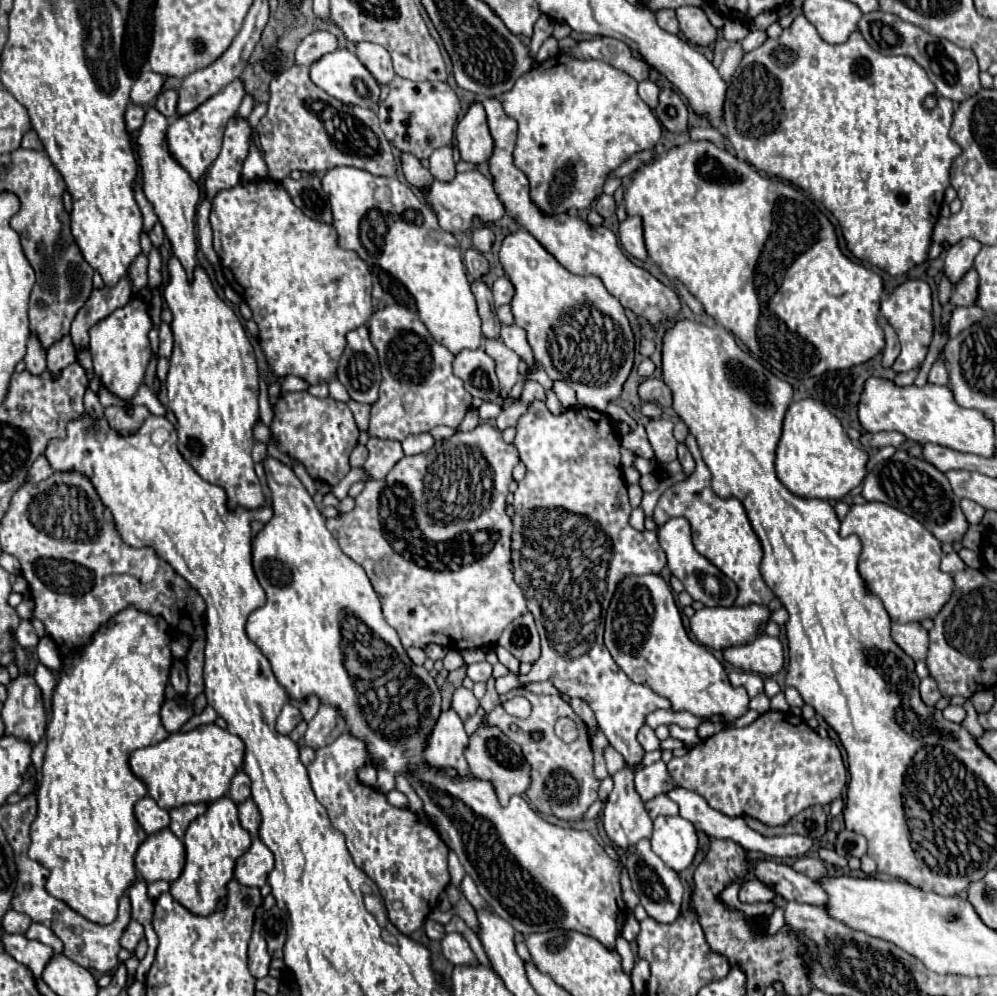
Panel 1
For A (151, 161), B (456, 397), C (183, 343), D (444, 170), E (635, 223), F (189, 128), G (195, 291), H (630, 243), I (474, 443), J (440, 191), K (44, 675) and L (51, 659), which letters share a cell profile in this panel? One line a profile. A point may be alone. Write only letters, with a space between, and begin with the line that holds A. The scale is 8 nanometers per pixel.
A
B
C G
D
E H
F
I
J
K
L

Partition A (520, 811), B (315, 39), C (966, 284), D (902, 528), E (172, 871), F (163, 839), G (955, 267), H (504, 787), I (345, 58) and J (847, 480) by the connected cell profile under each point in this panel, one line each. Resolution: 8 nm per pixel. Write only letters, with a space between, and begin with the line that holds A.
A
B
C
D
E F
G
H
I
J

